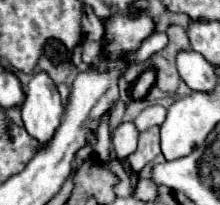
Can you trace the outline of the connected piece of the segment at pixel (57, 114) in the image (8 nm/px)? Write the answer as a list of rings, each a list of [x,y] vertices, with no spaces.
[[[38,72],[26,84],[26,100],[22,104],[24,128],[40,144],[46,144],[60,126],[64,106],[56,84],[46,72]]]

